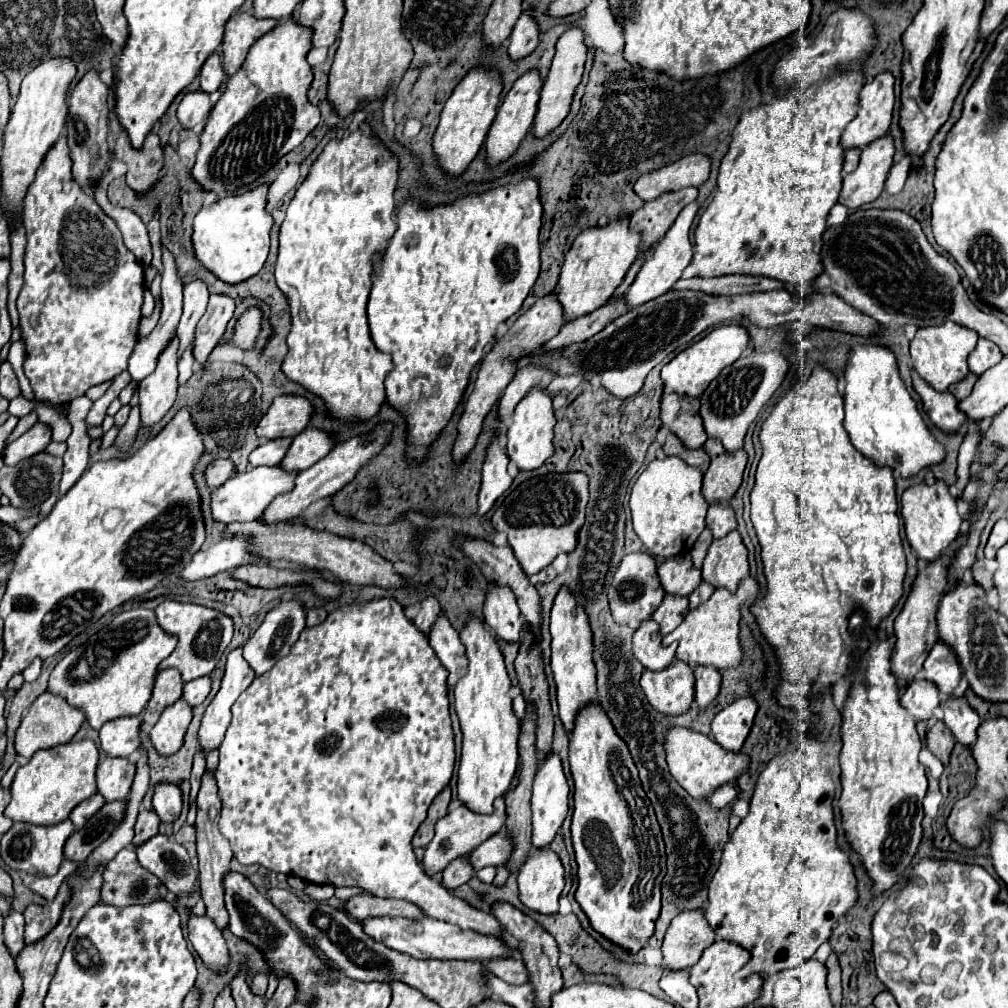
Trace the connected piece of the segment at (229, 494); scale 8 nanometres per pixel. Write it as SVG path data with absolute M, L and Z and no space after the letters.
M259 466L259 468L251 468L249 472L237 474L231 480L227 480L221 488L217 488L213 492L213 518L223 522L223 524L231 524L231 522L249 522L255 520L263 508L267 508L267 504L271 504L271 500L275 500L275 496L289 492L295 486L295 476L299 472L287 472L281 466Z

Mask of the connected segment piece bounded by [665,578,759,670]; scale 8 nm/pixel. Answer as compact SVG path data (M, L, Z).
M753 578L741 580L735 594L723 588L717 588L705 604L701 604L695 610L689 610L681 626L665 636L667 644L671 644L673 640L679 642L675 658L685 662L689 668L697 668L697 666L711 666L715 670L737 668L743 662L743 648L739 642L739 622L741 622L739 608L745 600L755 598L757 594L759 594L759 584Z

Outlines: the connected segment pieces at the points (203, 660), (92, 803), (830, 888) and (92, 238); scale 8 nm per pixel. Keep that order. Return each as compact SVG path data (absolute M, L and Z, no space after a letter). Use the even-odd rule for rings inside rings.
M165 600L157 606L155 614L157 614L159 626L167 634L171 634L179 640L173 654L159 664L159 672L165 668L177 668L183 676L183 682L195 680L199 676L207 676L217 666L221 654L225 652L225 648L229 646L231 636L233 636L233 620L229 616L225 616L217 610L211 610L211 608L205 608L205 606Z
M95 794L95 796L91 796L89 800L83 800L79 806L75 806L75 810L73 810L71 816L69 816L69 820L71 820L73 826L75 826L75 830L83 828L83 824L85 824L95 812L99 812L99 808L101 808L103 804L105 804L103 796L101 796L101 794Z
M815 738L795 750L777 754L759 774L749 814L723 848L721 864L709 884L709 906L705 912L717 940L735 942L751 952L751 962L741 970L741 976L753 972L769 976L803 964L829 940L833 924L855 906L857 876L847 852L837 844L833 794L835 782L827 768L827 752L823 742Z
M61 136L57 140L57 144L53 144L47 152L47 156L43 158L35 180L31 182L25 198L23 198L23 226L27 230L27 248L25 248L25 284L23 290L17 298L17 310L21 316L21 336L27 344L27 356L25 356L25 376L31 382L31 388L35 392L37 400L49 400L49 402L57 402L57 404L67 404L77 396L83 396L87 392L87 388L113 380L117 374L121 374L123 370L127 370L127 360L133 352L133 346L137 342L137 328L139 328L139 320L141 320L141 304L143 304L143 268L137 262L137 258L125 248L121 232L115 224L113 218L109 218L99 204L85 192L81 190L73 178L71 178L71 156L69 156L69 148L67 148L67 136Z

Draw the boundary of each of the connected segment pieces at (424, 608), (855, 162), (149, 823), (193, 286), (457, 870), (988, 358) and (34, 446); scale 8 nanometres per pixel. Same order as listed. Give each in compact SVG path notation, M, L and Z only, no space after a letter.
M427 596L427 598L421 602L419 614L417 614L417 618L415 618L415 626L417 626L419 630L423 630L425 634L429 634L429 628L431 628L431 624L435 622L439 610L441 610L441 606L439 606L439 602L435 600L435 596Z
M849 148L847 150L847 156L845 156L845 166L843 166L843 176L853 172L857 166L859 166L859 152L861 148Z
M141 810L137 816L137 824L135 824L135 838L133 844L143 844L145 840L149 840L151 836L157 834L159 828L159 818L153 810Z
M193 280L191 284L185 286L185 298L183 298L183 316L179 320L177 326L177 336L179 336L179 356L183 354L183 350L189 346L189 342L193 340L193 332L195 326L199 322L199 318L203 316L205 308L207 308L207 300L209 300L209 292L207 292L207 284L203 284L201 280Z
M467 854L457 858L455 862L451 862L445 870L443 870L443 886L453 890L465 882L469 882L469 878L475 874L475 870L471 868L471 864L467 864Z
M979 338L977 348L969 356L969 370L975 374L983 374L987 368L995 366L1001 358L1003 354L999 352L999 348L995 348L995 344L991 344L991 340Z
M37 422L21 438L7 444L7 448L3 452L3 460L7 466L15 466L23 458L31 458L33 454L43 452L49 444L51 444L51 426Z

